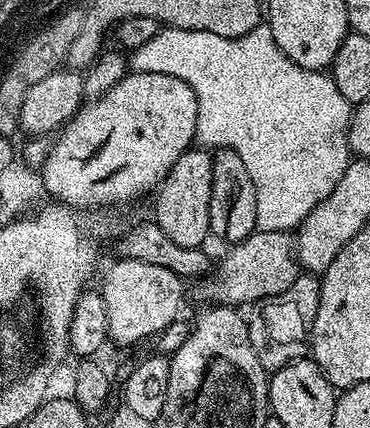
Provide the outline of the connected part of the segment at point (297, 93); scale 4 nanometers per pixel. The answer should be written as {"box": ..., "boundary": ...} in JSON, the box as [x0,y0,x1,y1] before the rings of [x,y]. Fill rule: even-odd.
{"box":[129,27,353,233],"boundary":[[[164,27],[129,56],[132,72],[169,74],[181,78],[197,94],[195,140],[208,149],[232,148],[253,178],[257,190],[256,229],[290,233],[341,182],[353,159],[349,146],[349,126],[353,105],[337,90],[335,79],[326,71],[314,72],[297,66],[273,42],[271,29],[254,28],[241,38],[221,38],[201,30]]]}

